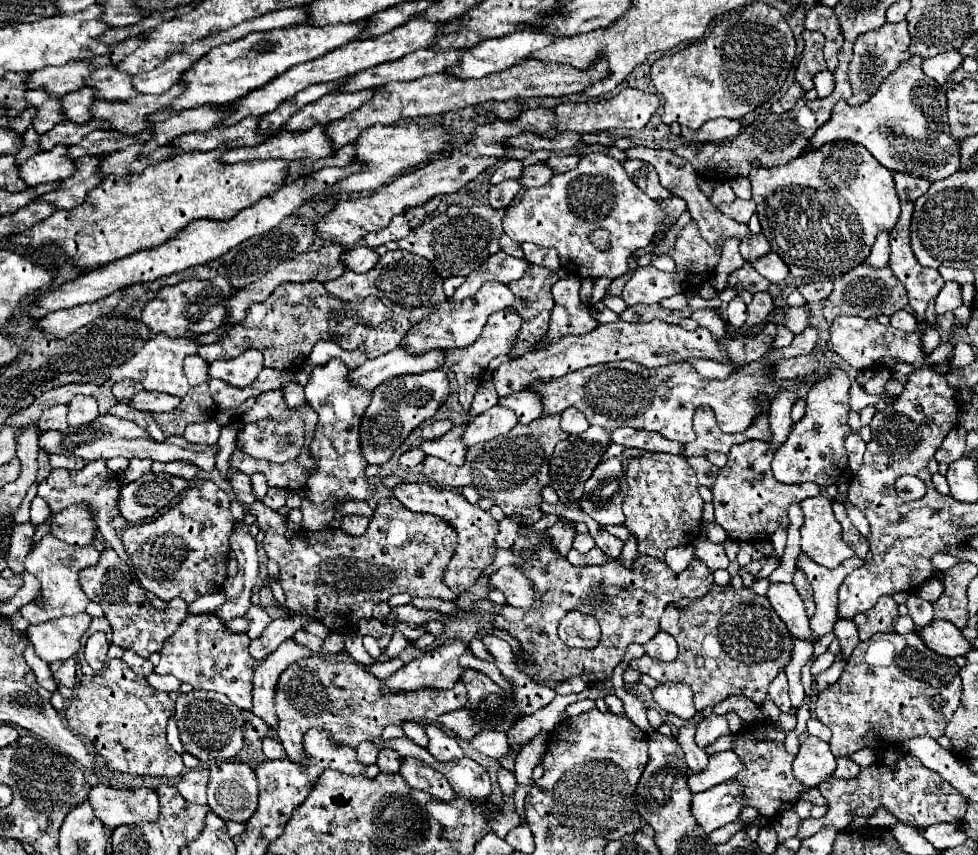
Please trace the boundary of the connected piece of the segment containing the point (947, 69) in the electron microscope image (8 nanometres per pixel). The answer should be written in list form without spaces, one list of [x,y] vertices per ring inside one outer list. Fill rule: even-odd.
[[[947,51],[947,53],[939,53],[937,57],[931,57],[931,59],[925,59],[923,61],[923,71],[927,77],[935,79],[937,83],[945,83],[945,77],[949,73],[953,73],[959,65],[961,65],[961,57],[957,51]]]

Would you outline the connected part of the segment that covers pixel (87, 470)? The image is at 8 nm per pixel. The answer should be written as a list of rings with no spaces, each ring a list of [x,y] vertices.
[[[97,459],[87,463],[83,469],[79,471],[67,471],[67,469],[53,469],[51,475],[39,485],[39,497],[43,497],[53,513],[61,513],[63,509],[67,509],[69,505],[75,503],[89,503],[95,509],[95,519],[99,525],[99,533],[105,537],[107,547],[115,549],[117,553],[123,551],[123,541],[119,541],[117,531],[113,529],[111,521],[115,515],[119,515],[117,509],[117,499],[119,499],[119,491],[121,491],[121,477],[117,473],[113,473],[111,469],[107,469],[107,461],[105,459]]]

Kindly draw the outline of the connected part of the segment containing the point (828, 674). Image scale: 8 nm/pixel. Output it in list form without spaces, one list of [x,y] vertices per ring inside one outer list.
[[[837,653],[837,659],[835,659],[835,663],[833,663],[833,665],[831,665],[827,671],[823,671],[823,673],[819,673],[819,675],[815,677],[817,691],[823,691],[827,685],[835,683],[835,681],[839,679],[839,675],[843,673],[845,665],[847,665],[847,657],[843,657],[841,653]]]

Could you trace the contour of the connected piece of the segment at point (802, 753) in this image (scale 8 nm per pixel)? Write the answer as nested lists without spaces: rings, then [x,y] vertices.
[[[809,735],[793,761],[793,775],[805,787],[817,787],[835,771],[835,757],[825,741]]]

